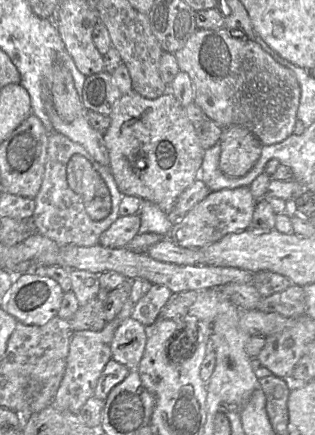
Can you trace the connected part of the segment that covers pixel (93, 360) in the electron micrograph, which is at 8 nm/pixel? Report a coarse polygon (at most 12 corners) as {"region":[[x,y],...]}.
{"region":[[134,305],[100,331],[72,333],[65,373],[51,403],[79,413],[112,359],[111,342]]}

